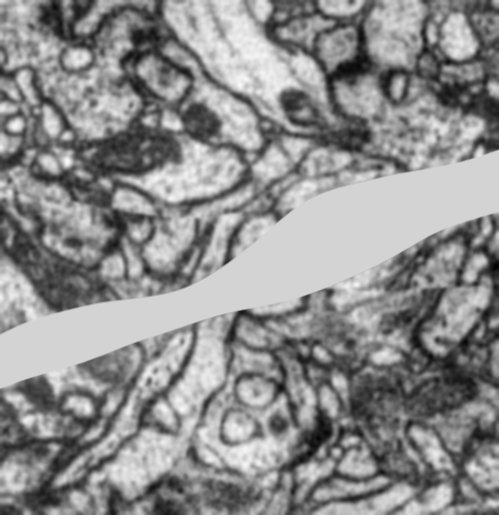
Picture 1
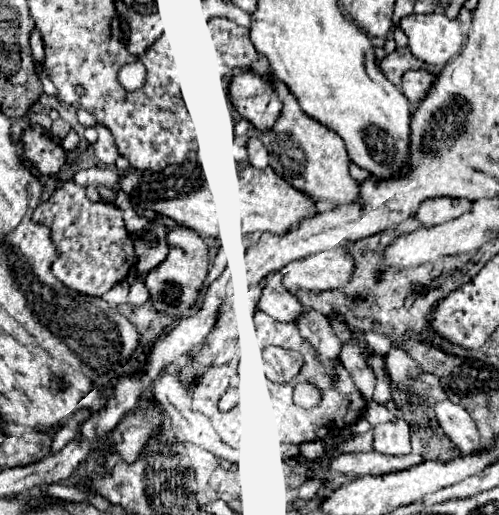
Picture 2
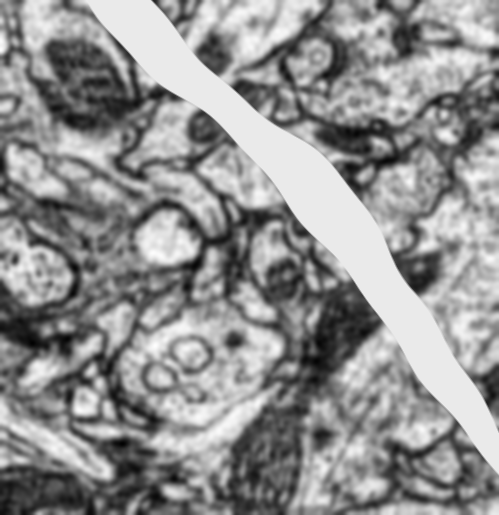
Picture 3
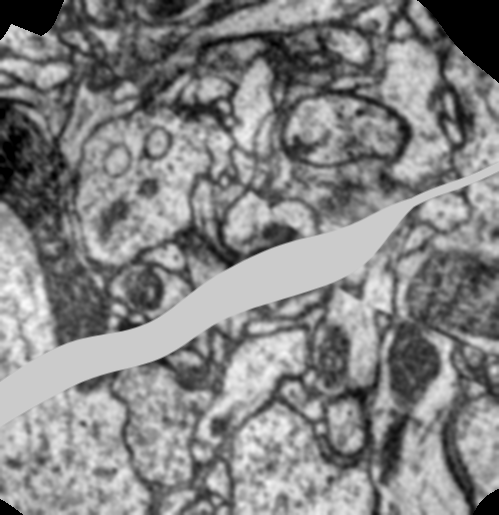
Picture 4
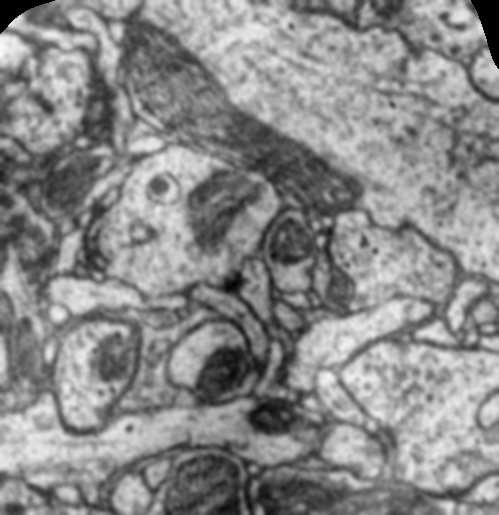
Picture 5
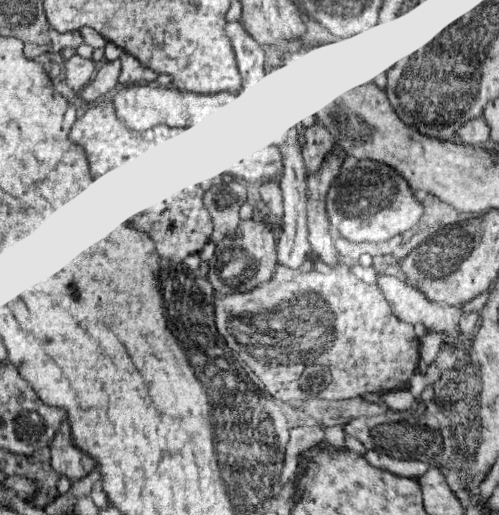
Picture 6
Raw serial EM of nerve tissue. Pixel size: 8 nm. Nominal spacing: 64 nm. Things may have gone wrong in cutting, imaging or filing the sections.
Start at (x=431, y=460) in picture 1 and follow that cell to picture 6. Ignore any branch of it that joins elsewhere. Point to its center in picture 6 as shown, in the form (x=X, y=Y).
(x=413, y=307)

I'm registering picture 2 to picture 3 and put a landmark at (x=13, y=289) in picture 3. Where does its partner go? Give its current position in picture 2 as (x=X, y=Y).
(x=480, y=337)

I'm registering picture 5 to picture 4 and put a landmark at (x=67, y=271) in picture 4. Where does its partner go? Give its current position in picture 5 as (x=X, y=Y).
(x=287, y=164)

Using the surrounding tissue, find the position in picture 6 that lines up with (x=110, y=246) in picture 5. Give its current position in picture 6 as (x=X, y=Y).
(x=392, y=356)

